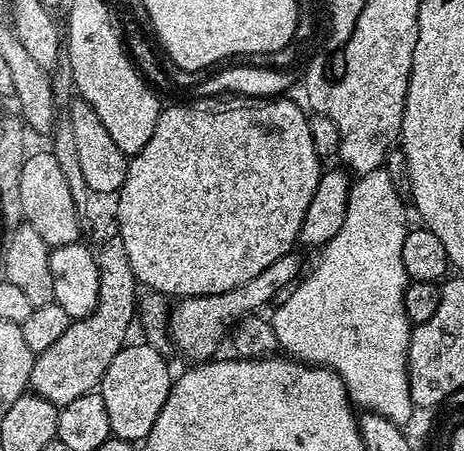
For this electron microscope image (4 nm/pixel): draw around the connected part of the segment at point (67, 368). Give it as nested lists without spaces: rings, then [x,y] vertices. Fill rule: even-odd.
[[[116,234],[102,241],[95,252],[99,271],[99,305],[80,320],[72,320],[69,330],[49,346],[49,350],[38,353],[31,371],[30,391],[34,395],[53,402],[58,409],[81,398],[81,394],[96,391],[103,381],[109,362],[117,358],[119,351],[128,343],[127,331],[137,320],[137,299],[141,285],[135,279],[133,266],[129,266],[129,254],[125,254],[125,242]]]

